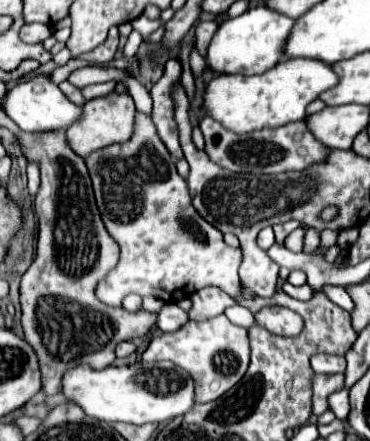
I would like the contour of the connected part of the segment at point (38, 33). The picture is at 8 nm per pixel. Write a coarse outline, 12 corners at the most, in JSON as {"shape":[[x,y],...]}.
{"shape":[[24,24],[20,30],[22,42],[40,44],[52,36],[46,24]]}

